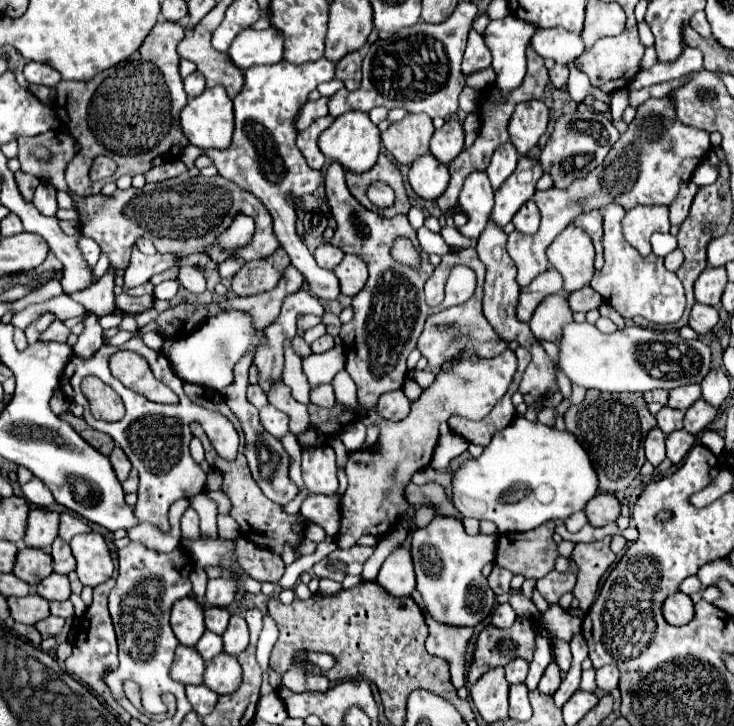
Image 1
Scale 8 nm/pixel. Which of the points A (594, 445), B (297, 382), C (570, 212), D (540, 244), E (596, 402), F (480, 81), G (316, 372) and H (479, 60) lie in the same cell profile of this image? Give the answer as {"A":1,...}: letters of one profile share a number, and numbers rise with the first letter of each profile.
{"A":1,"B":2,"C":3,"D":3,"E":1,"F":4,"G":5,"H":6}

